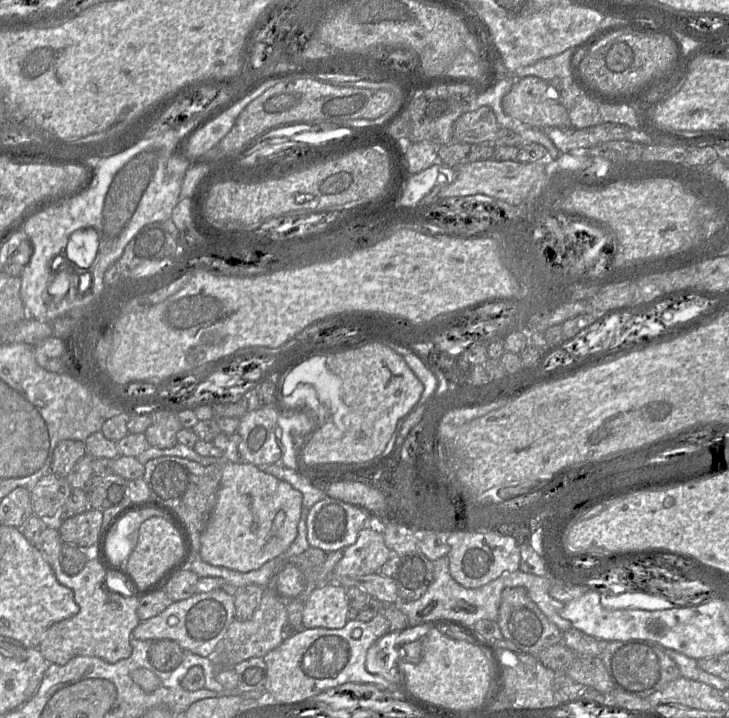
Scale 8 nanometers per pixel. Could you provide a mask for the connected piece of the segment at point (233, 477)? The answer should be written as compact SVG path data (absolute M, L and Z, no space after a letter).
M226 462L216 500L201 535L199 557L242 573L262 567L284 553L298 534L302 494L289 483L250 463Z

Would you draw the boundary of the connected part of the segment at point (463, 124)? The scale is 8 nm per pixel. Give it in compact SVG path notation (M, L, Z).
M482 106L462 114L453 125L452 142L479 144L494 143L500 130L490 107Z

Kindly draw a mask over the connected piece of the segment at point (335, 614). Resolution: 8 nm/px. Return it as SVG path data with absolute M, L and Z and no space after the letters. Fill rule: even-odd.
M326 582L305 600L302 622L307 629L341 629L348 621L348 610L346 588L334 582Z

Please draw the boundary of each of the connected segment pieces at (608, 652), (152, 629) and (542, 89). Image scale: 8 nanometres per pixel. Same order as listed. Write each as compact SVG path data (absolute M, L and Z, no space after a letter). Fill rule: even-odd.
M647 640L607 642L600 658L616 688L625 693L648 697L681 676L677 664L664 652L664 647L657 643Z
M216 589L210 592L196 593L188 599L173 602L158 615L141 621L132 631L132 637L151 641L170 639L177 642L184 651L208 657L223 639L234 619L233 590Z
M536 76L516 79L502 99L502 108L506 114L533 127L571 126L569 111L557 100L554 88Z

